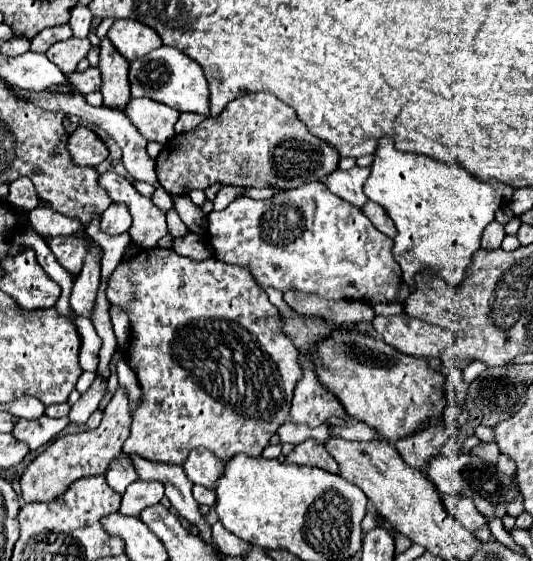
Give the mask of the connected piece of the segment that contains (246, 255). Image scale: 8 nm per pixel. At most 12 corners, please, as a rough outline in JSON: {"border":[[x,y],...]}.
{"border":[[323,182],[209,216],[265,290],[395,302],[393,240]]}

